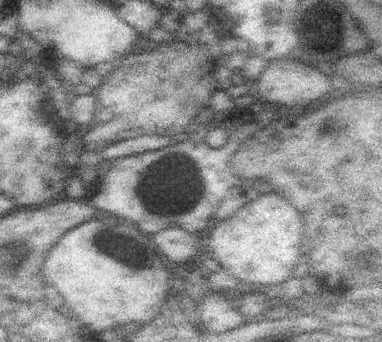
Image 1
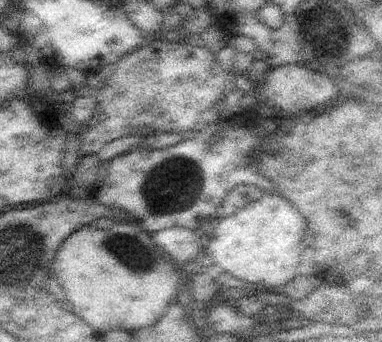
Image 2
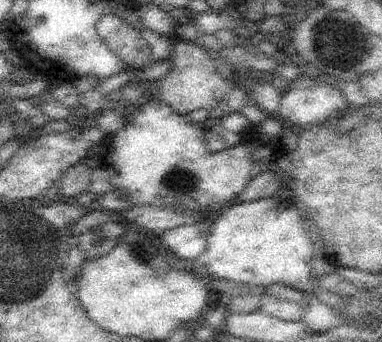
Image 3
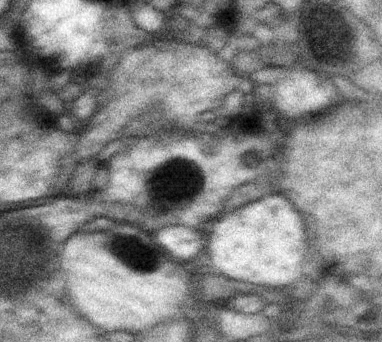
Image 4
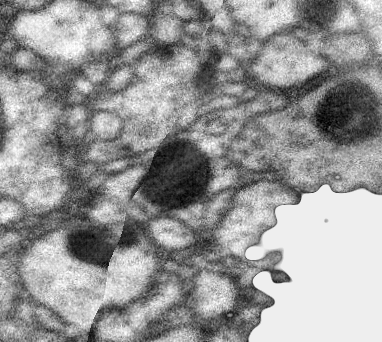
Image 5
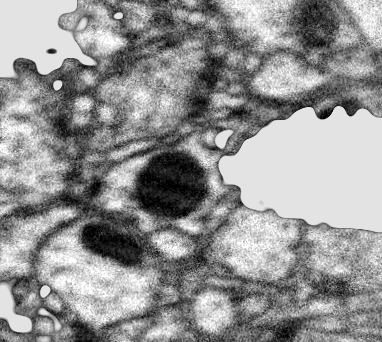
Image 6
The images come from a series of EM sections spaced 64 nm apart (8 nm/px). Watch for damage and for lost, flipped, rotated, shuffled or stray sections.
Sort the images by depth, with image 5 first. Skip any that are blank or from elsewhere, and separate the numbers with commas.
5, 6, 1, 2, 4, 3

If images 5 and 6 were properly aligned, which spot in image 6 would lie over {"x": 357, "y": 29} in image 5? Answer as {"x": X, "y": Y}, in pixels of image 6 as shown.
{"x": 352, "y": 40}

